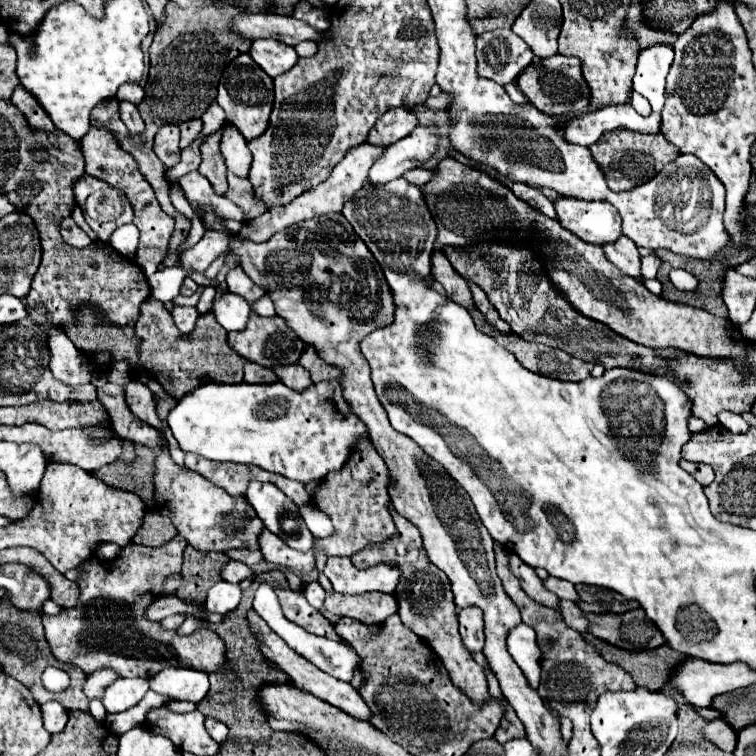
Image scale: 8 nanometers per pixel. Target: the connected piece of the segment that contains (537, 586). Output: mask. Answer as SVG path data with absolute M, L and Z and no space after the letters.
M509 554L509 566L511 566L511 572L519 578L521 588L525 590L525 594L529 598L533 598L535 602L539 602L543 606L559 610L559 598L543 586L543 580L535 574L535 570L529 568L525 562L521 562L521 558L517 554Z

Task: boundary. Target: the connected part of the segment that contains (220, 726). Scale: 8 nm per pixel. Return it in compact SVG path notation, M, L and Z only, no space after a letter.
M205 718L205 726L207 726L207 732L211 734L211 738L213 740L217 740L219 744L223 742L223 740L227 740L227 726L223 724L223 722L219 722L219 720L213 720L213 718Z

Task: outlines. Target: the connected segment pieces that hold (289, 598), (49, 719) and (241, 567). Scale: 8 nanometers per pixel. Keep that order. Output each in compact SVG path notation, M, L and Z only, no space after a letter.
M277 588L275 592L279 596L279 602L281 602L281 608L283 608L283 614L287 620L299 624L301 628L305 628L311 634L325 636L331 640L341 640L333 628L333 624L329 620L325 620L325 616L307 602L303 592L293 592L293 590L283 590L283 588Z
M47 702L47 704L41 706L41 710L43 710L43 724L45 724L45 728L47 728L51 734L61 732L61 730L65 728L67 718L69 718L69 712L67 712L61 704L57 704L57 702Z
M229 560L229 562L225 564L225 568L219 572L219 576L221 576L223 580L227 580L227 582L239 584L241 580L245 580L245 578L251 576L251 568L245 566L245 564L241 564L241 562Z

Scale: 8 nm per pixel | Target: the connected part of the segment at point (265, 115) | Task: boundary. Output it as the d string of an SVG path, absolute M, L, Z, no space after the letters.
M241 54L231 60L221 74L217 104L225 110L227 122L233 124L245 140L253 140L267 130L269 114L273 110L273 80L251 60L249 54Z

